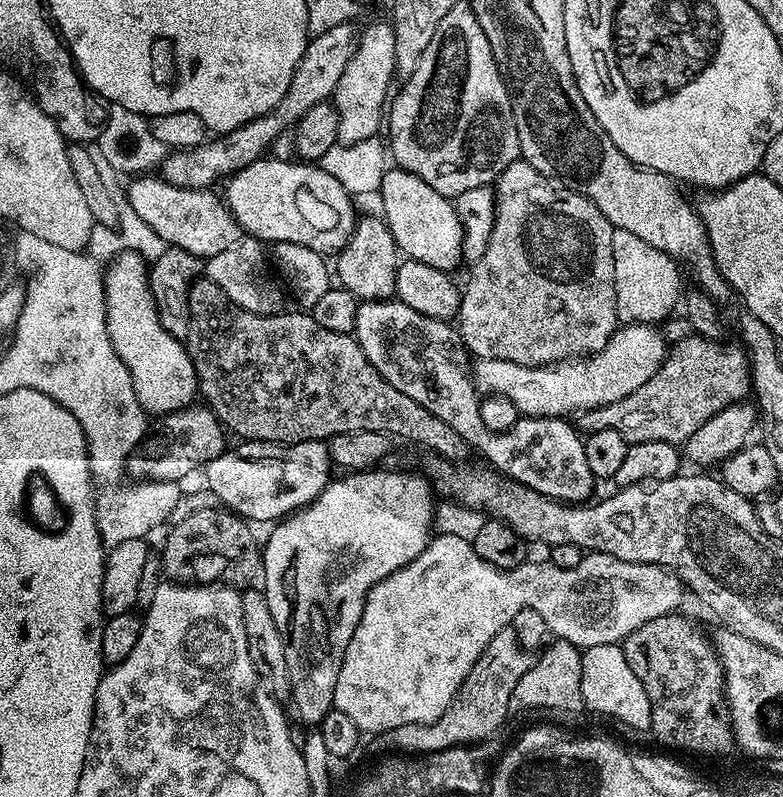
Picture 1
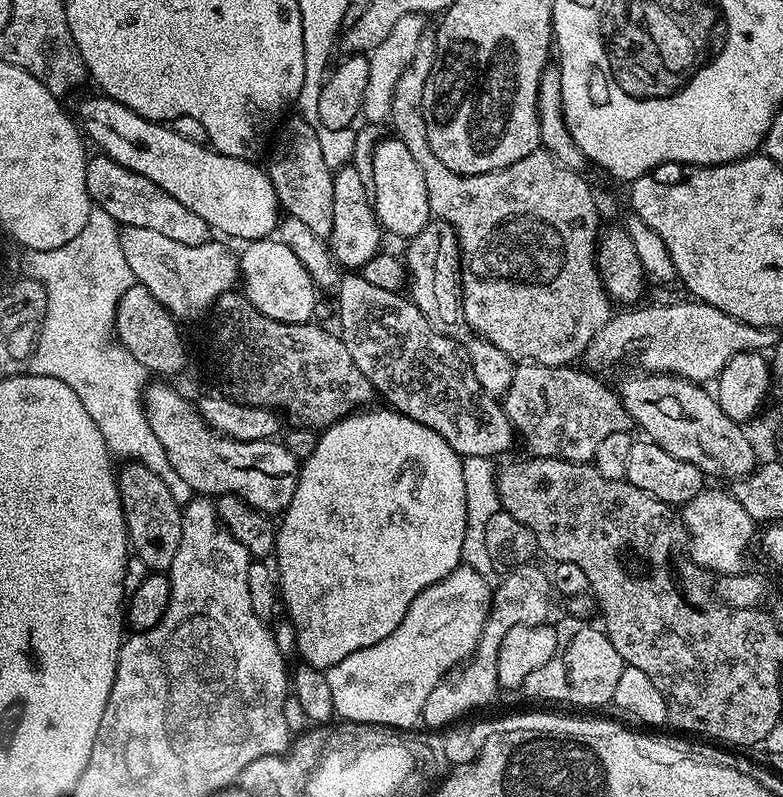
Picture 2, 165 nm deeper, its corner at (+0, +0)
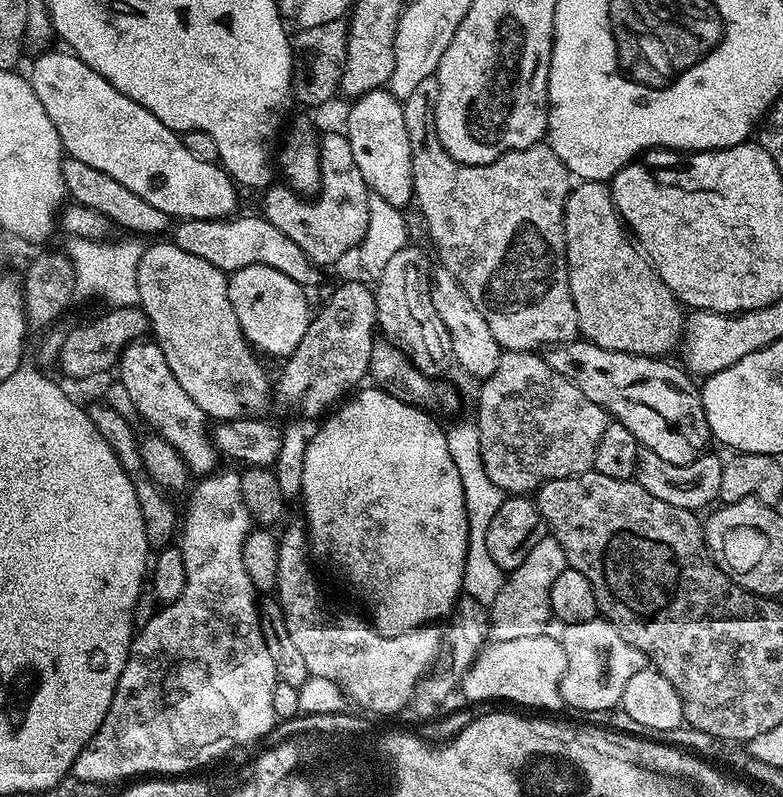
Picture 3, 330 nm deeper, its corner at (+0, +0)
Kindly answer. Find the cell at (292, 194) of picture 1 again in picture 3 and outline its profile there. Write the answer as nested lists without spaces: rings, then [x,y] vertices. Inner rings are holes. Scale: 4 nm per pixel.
[[[52,51],[37,55],[40,57],[32,64],[30,83],[71,159],[102,170],[170,218],[222,220],[237,211],[238,188],[223,166],[194,158],[177,133],[158,122],[150,110],[114,90],[102,74],[90,70],[71,51]]]

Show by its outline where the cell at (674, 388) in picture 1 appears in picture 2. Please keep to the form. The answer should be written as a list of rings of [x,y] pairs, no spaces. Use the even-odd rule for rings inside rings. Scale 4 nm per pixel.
[[[527,362],[521,363],[514,370],[514,378],[510,382],[510,390],[506,390],[506,394],[502,397],[502,407],[506,418],[512,424],[513,433],[517,437],[520,436],[524,439],[524,444],[529,448],[531,455],[533,457],[537,456],[549,456],[551,460],[569,460],[575,464],[587,464],[591,461],[594,450],[598,450],[598,446],[602,442],[602,438],[607,438],[609,434],[614,434],[615,432],[627,432],[633,427],[633,422],[628,417],[628,412],[625,408],[620,406],[619,395],[615,391],[612,392],[603,384],[600,380],[595,380],[593,373],[588,370],[583,370],[584,372],[579,372],[576,366],[565,366],[563,368],[555,368],[554,366],[542,366],[541,364],[530,364]]]

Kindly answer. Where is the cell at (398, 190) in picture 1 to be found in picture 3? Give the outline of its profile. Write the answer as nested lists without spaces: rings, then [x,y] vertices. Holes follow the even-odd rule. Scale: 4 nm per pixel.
[[[377,90],[374,92],[367,92],[364,96],[357,96],[351,101],[352,109],[348,112],[348,128],[346,127],[346,135],[350,142],[350,150],[354,150],[354,162],[358,166],[358,170],[362,170],[362,178],[367,182],[369,189],[375,195],[381,196],[385,199],[390,206],[394,206],[401,210],[407,209],[406,206],[409,203],[411,205],[414,200],[414,193],[412,190],[412,155],[410,154],[410,138],[406,134],[406,122],[404,121],[404,106],[401,101],[397,100],[391,92],[387,90]]]

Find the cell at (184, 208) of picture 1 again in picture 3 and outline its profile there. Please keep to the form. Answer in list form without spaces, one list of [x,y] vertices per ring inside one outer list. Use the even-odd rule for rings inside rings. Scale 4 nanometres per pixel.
[[[71,158],[64,160],[64,185],[68,188],[68,196],[75,203],[90,206],[90,210],[98,210],[98,214],[102,214],[113,225],[118,224],[130,231],[127,233],[135,234],[140,238],[145,238],[144,236],[156,238],[161,235],[159,232],[169,231],[170,217],[166,213],[150,206],[146,198],[138,198],[134,190],[126,190],[122,182],[114,182],[114,178],[102,174],[102,170],[94,170],[94,166],[86,166],[86,162],[78,162]]]

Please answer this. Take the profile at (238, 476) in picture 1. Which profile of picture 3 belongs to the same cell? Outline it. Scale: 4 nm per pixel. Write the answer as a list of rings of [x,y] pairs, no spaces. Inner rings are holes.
[[[147,339],[131,343],[123,352],[118,363],[118,383],[130,394],[133,409],[149,424],[151,431],[161,436],[184,460],[189,473],[203,478],[217,471],[218,451],[210,431],[210,420],[194,399],[190,398],[182,385],[174,378],[174,373],[167,365],[166,356],[159,345]]]

